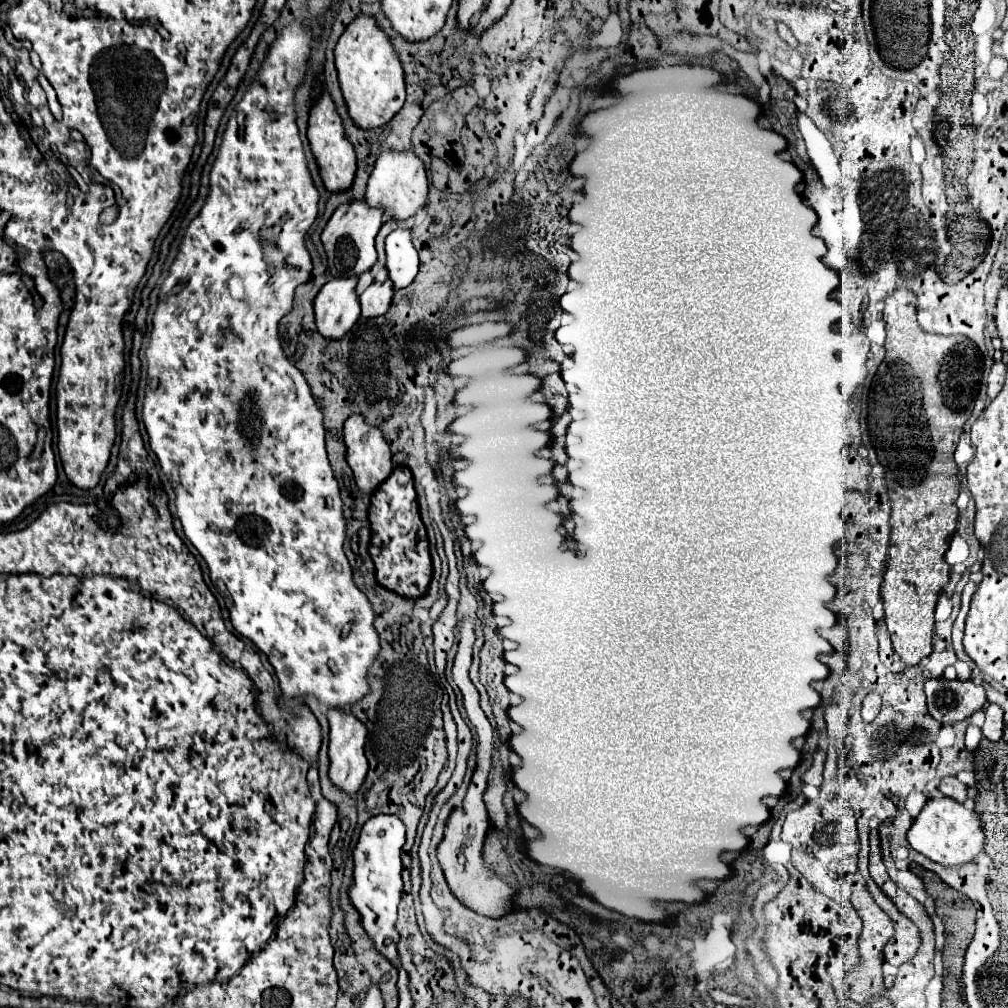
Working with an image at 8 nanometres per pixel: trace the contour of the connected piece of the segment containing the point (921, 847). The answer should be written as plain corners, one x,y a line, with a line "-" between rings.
949,797
929,799
907,833
907,841
917,853
945,867
965,865
975,861
977,855
983,851
983,837
985,835
981,829
979,815
975,811
965,809
961,803
955,803
955,799

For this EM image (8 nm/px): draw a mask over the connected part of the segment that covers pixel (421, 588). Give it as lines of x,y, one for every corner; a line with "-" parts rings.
397,465
393,473
379,485
379,489
373,491
369,505
369,521
371,521
369,553
375,563
377,581
403,597
421,597
429,587
433,567
429,557
427,531
419,515
413,475
407,467

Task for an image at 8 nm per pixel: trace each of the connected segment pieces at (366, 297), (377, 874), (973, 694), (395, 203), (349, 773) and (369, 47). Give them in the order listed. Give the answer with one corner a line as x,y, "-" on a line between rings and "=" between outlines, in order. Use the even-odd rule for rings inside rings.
373,281
363,293
361,293
361,317
377,317
383,315
393,297
393,281
=
375,815
363,825
357,847
353,851
355,885
351,887
349,897
357,907
357,911
361,913
363,927
375,941
377,949
387,949
385,937
391,937
393,943
399,941
395,921
397,921
397,907
403,895
401,849
405,845
405,833
407,827
397,815
=
929,679
925,683
927,707
933,719
939,723
957,723
983,709
985,689
977,683
959,679
=
383,149
375,169
367,183
367,203
379,205
391,213
395,219
407,219
415,215
419,207
427,203
427,175
425,175
425,163
415,155
413,149
397,151
397,149
=
327,713
329,725
331,725
331,733
329,733
329,779
331,783
345,791
347,795
357,795
357,791
361,789
361,785
365,783
365,775
369,771
369,763
367,757
363,753
365,747
365,737
367,737
367,729
361,721
357,721
353,717
353,713
=
361,13
355,17
335,47
335,63
347,109
355,125
379,127
393,119
405,103
405,69
391,43
391,37
379,27
375,17

